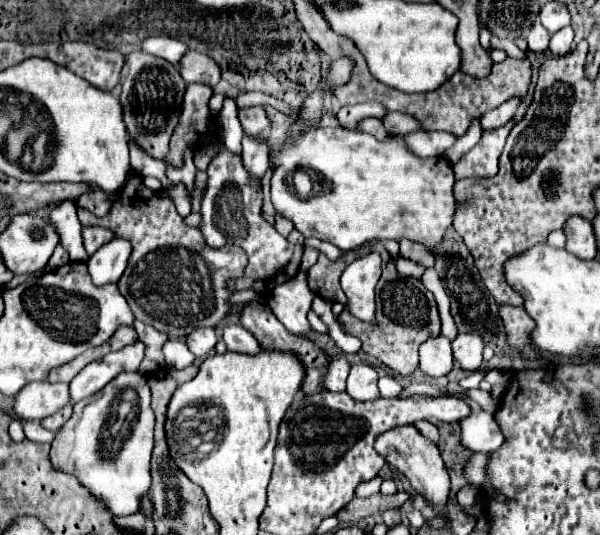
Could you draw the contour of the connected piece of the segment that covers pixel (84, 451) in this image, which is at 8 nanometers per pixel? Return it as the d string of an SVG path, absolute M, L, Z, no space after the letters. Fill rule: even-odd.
M142 372L134 374L118 374L106 388L102 388L96 396L74 404L72 418L56 432L50 450L50 462L54 470L64 470L64 474L74 474L78 482L100 498L106 510L114 516L130 516L140 512L142 496L148 494L152 476L150 476L150 454L154 448L154 412L150 408L150 388L146 386L146 376ZM126 388L134 388L138 393L138 407L136 424L132 427L132 434L122 441L122 446L110 454L100 452L100 434L102 426L107 422L110 414L110 402Z

